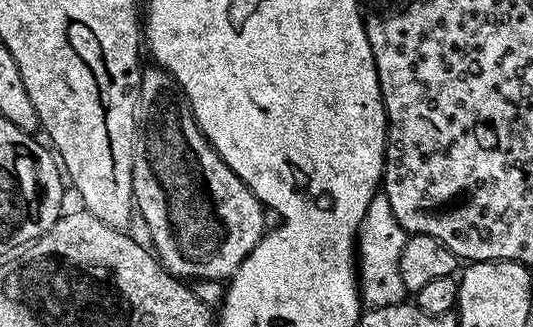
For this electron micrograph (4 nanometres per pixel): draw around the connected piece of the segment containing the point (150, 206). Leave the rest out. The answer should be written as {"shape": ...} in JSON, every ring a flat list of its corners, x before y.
{"shape":[[157,64,143,69,138,93,138,117,134,136,134,167,132,188,137,213,146,221,150,233,149,245,163,268,175,278,229,279,248,252,264,233,264,207,257,196,246,187,244,180,224,164,212,144,202,135,182,87,174,81,173,74]]}

